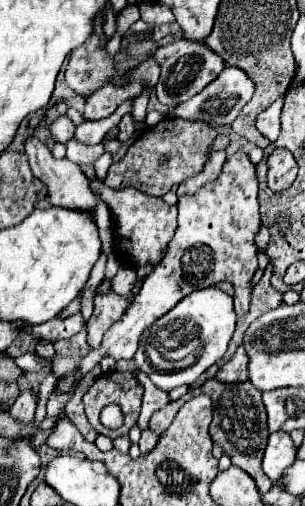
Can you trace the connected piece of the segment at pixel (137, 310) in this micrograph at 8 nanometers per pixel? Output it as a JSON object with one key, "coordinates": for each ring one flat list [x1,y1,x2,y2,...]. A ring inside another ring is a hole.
{"coordinates":[[237,151,225,161,219,177,207,183,205,187,201,187,195,197,179,197,177,201,179,227,169,243,165,257,147,275,125,315,115,325,109,327,101,347,91,349,91,353,81,361,79,365,81,375,77,373,75,377,59,381,61,391,69,391,71,385,77,381,77,377,81,379,105,355,111,355,113,359,133,359,139,345,139,337,145,331,145,327,149,327,169,309,173,309,191,291,215,285,219,281,229,281,235,287,237,317,243,317,249,311,251,291,253,291,251,279,257,271,255,235,261,227,257,191,259,191,257,167,255,163,251,163,245,151],[205,245,209,249,205,249]]}

